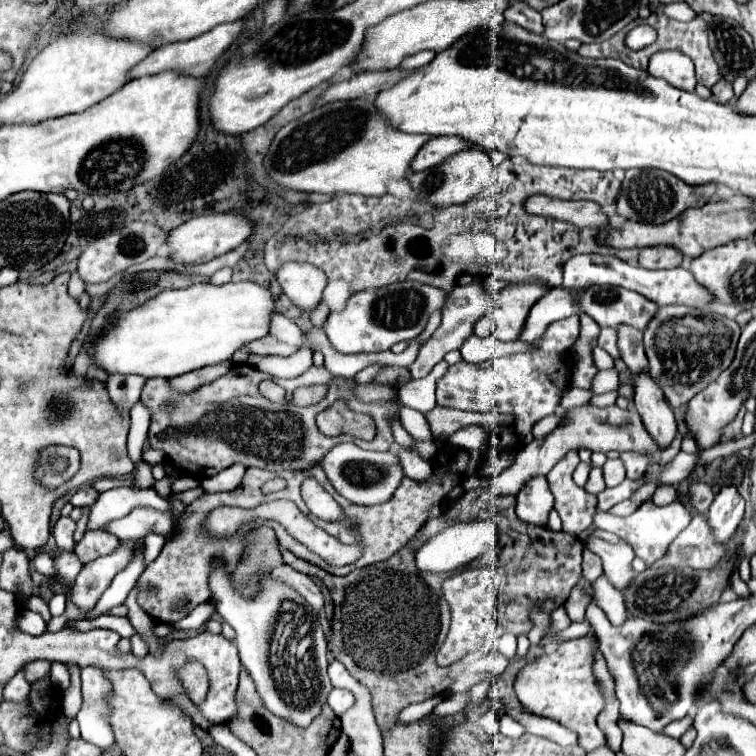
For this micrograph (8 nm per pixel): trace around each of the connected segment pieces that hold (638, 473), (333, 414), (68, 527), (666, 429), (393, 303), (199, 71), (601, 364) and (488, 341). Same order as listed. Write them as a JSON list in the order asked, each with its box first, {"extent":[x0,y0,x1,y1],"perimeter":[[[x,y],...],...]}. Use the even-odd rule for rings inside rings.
[{"extent":[620,452,648,480],"perimeter":[[[624,452],[620,454],[620,460],[624,462],[624,468],[626,468],[626,476],[630,480],[640,480],[646,472],[646,466],[648,466],[648,458],[642,456],[642,454],[634,454],[634,452]]]},{"extent":[318,402,376,440],"perimeter":[[[336,402],[332,408],[326,408],[318,414],[318,428],[326,436],[350,434],[354,438],[372,440],[376,436],[376,426],[370,416],[352,412],[344,402]]]},{"extent":[52,516,76,552],"perimeter":[[[64,516],[62,520],[58,520],[52,528],[52,536],[56,538],[56,544],[60,550],[66,552],[74,552],[74,530],[76,530],[76,522],[70,516]]]},{"extent":[632,372,676,448],"perimeter":[[[640,372],[632,376],[634,384],[634,406],[642,416],[644,426],[660,444],[660,448],[670,446],[676,436],[676,420],[672,408],[668,406],[664,392],[660,386],[650,378],[648,372]]]},{"extent":[324,282,446,354],"perimeter":[[[394,282],[376,290],[356,292],[344,306],[344,310],[330,312],[324,322],[324,332],[332,348],[340,354],[360,354],[360,352],[384,352],[396,342],[414,340],[426,328],[426,322],[434,310],[444,306],[446,292],[438,288],[424,286],[420,282]]]},{"extent":[130,20,244,80],"perimeter":[[[236,20],[236,22],[228,22],[228,24],[220,24],[216,28],[212,28],[210,32],[196,36],[192,40],[184,40],[184,42],[172,42],[172,44],[164,44],[160,48],[156,48],[148,58],[144,58],[132,72],[130,72],[130,80],[132,78],[140,78],[140,76],[152,76],[152,74],[160,74],[166,70],[178,70],[184,74],[192,74],[192,76],[206,76],[216,62],[222,58],[222,54],[242,36],[244,30],[244,20]]]},{"extent":[592,346,614,370],"perimeter":[[[598,346],[594,348],[592,358],[594,358],[594,364],[596,364],[596,368],[598,368],[598,370],[606,370],[606,368],[612,368],[612,366],[614,366],[614,360],[610,358],[610,354],[608,354],[606,350],[598,348]]]},{"extent":[460,334,530,362],"perimeter":[[[474,334],[466,338],[466,342],[460,348],[460,354],[466,362],[486,362],[492,358],[500,358],[500,356],[510,356],[516,352],[528,352],[530,346],[528,344],[520,344],[516,342],[502,342],[496,336],[488,336],[488,338],[476,338]]]}]

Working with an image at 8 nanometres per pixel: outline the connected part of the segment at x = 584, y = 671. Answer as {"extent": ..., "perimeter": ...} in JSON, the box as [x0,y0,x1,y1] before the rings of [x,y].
{"extent":[514,636,606,752],"perimeter":[[[582,636],[576,640],[562,642],[558,650],[540,656],[538,660],[526,664],[516,676],[514,690],[518,700],[528,706],[534,714],[552,718],[562,726],[578,734],[578,742],[586,752],[606,744],[604,732],[598,728],[596,718],[604,710],[606,700],[600,690],[600,682],[594,676],[594,652],[598,650],[598,640],[594,636]]]}

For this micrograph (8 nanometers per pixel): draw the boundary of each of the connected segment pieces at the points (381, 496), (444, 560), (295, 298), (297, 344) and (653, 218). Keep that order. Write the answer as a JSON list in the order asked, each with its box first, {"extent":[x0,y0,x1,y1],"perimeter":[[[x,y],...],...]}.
[{"extent":[324,444,404,506],"perimeter":[[[356,444],[334,446],[324,456],[324,472],[340,496],[364,506],[388,500],[400,486],[400,480],[404,478],[404,472],[400,472],[400,462],[392,452],[368,452],[358,448]]]},{"extent":[416,519,500,574],"perimeter":[[[493,519],[476,520],[471,522],[455,522],[434,538],[430,538],[418,552],[416,552],[416,566],[422,572],[442,574],[442,572],[454,572],[474,558],[490,552],[500,540],[500,528],[495,525]]]},{"extent":[276,262,326,310],"perimeter":[[[284,262],[276,270],[276,280],[284,294],[304,310],[316,308],[326,288],[326,274],[308,262]]]},{"extent":[248,314,306,356],"perimeter":[[[272,314],[272,332],[264,340],[248,344],[254,354],[264,356],[290,356],[306,346],[306,334],[282,314]]]},{"extent":[616,170,716,224],"perimeter":[[[626,170],[622,180],[620,196],[616,200],[616,212],[626,220],[638,220],[646,224],[664,224],[676,216],[680,216],[686,208],[704,206],[716,194],[716,184],[690,186],[680,178],[672,176],[664,170]]]}]

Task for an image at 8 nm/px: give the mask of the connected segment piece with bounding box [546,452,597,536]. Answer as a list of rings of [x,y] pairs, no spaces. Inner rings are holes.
[[[570,452],[546,476],[550,492],[554,494],[554,510],[562,518],[562,530],[575,536],[592,524],[597,507],[595,495],[573,486],[573,473],[579,462],[578,454]]]

